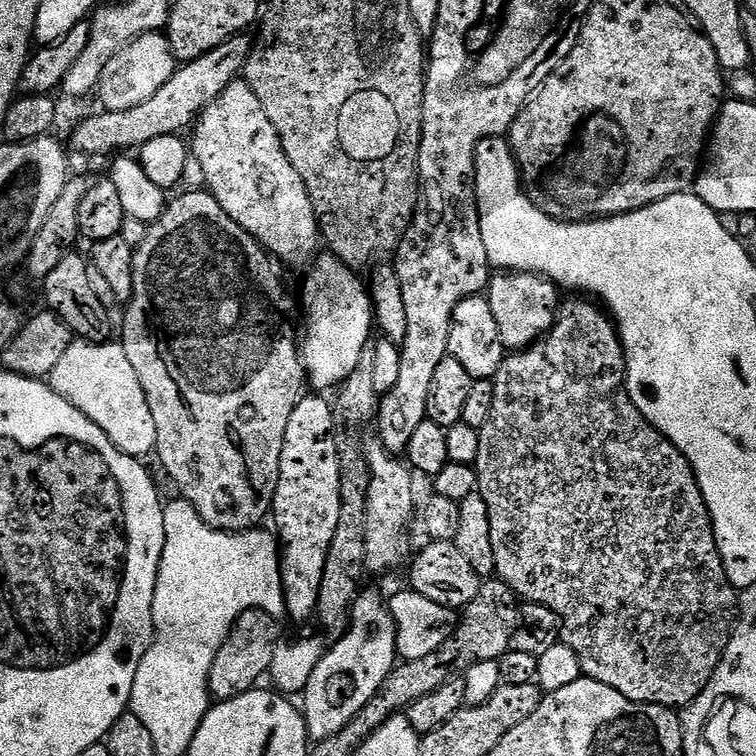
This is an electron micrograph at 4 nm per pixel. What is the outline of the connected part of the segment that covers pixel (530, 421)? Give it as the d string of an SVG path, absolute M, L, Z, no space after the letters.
M565 299L561 303L556 314L556 320L552 324L552 329L545 336L540 337L535 344L531 344L529 348L522 348L505 355L502 366L491 379L492 385L494 386L494 406L490 409L490 418L486 418L486 426L482 426L478 430L480 441L478 442L478 454L474 467L476 470L476 487L482 494L482 498L486 498L486 506L490 510L490 542L494 546L495 575L499 579L504 580L506 586L510 586L510 590L514 590L521 601L541 604L550 610L554 610L554 614L560 620L561 641L566 646L570 646L578 654L580 671L587 679L593 680L594 682L602 682L602 686L610 686L610 690L618 690L618 694L630 698L630 702L634 702L635 704L653 704L654 706L662 706L663 708L683 710L689 704L696 701L698 694L702 694L702 690L706 690L706 686L714 678L714 670L718 670L720 660L724 657L724 651L728 645L728 639L732 637L734 621L738 616L738 592L726 578L724 563L716 545L716 535L712 529L712 515L708 513L708 508L704 505L704 495L698 486L696 475L692 473L690 462L642 415L638 410L638 406L634 406L634 402L630 398L628 386L624 379L624 370L626 367L624 362L624 347L620 341L620 333L617 332L611 315L603 307L593 303L591 299L568 299Z

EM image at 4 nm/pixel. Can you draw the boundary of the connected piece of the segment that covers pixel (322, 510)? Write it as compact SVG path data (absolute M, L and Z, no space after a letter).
M309 394L301 395L300 401L298 402L298 406L294 406L294 410L290 414L290 422L286 422L286 438L282 442L282 462L280 463L280 473L278 474L278 486L276 487L276 493L274 494L274 498L272 499L272 511L271 515L276 516L276 524L280 527L280 532L278 531L278 544L282 549L280 552L280 573L282 574L282 586L284 587L284 610L287 616L287 619L292 620L312 620L316 607L318 606L318 594L320 593L320 587L322 586L322 574L326 570L326 554L330 554L330 542L334 542L334 530L338 530L338 510L340 509L340 463L338 462L338 454L336 453L336 438L334 435L334 408L331 403L328 404L323 400L323 395L320 394L312 394L316 396L308 396Z

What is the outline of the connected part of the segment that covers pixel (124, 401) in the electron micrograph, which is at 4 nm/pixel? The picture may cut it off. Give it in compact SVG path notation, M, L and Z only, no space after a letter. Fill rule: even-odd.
M73 339L58 366L54 366L50 383L70 406L82 410L94 426L101 428L118 450L137 458L144 458L147 452L155 453L154 414L150 414L150 402L146 402L142 382L138 382L138 374L134 374L134 366L126 358L123 343L92 344L89 340Z

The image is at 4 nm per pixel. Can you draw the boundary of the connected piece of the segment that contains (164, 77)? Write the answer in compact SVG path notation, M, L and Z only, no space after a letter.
M160 32L142 34L137 40L131 40L125 48L118 50L114 58L110 58L110 62L106 62L98 89L98 97L104 103L101 105L109 112L130 110L130 106L139 106L146 102L146 98L158 94L158 90L162 90L166 82L170 82L177 67L178 61L170 50L167 35Z

